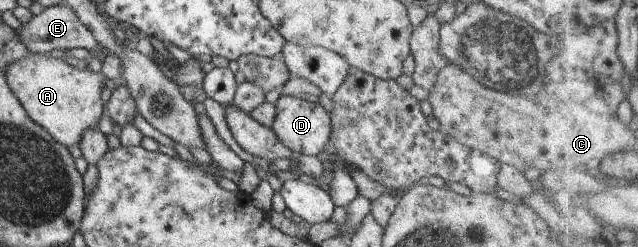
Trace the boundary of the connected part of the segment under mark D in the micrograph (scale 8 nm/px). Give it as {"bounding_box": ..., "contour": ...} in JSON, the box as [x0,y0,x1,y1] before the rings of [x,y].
{"bounding_box":[270,94,331,156],"contour":[[[279,94],[273,106],[275,116],[270,129],[285,148],[288,148],[295,156],[317,156],[324,149],[331,132],[330,114],[319,103],[305,101],[303,97]]]}

